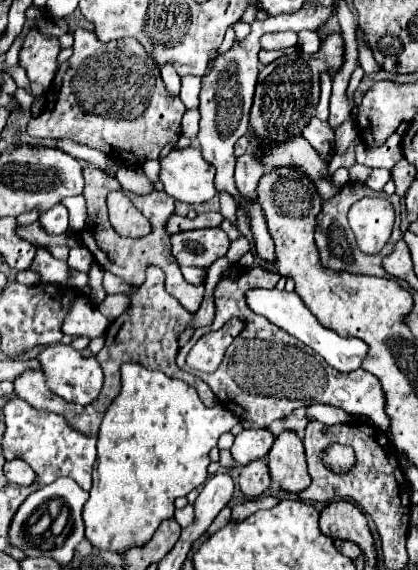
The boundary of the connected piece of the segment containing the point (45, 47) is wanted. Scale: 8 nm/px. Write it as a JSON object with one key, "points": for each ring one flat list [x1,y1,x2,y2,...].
{"points":[[35,24,25,36,25,44,19,52,19,66,27,70,33,96,45,96,51,80,57,72,57,56,61,44,57,38,45,38,37,32]]}

